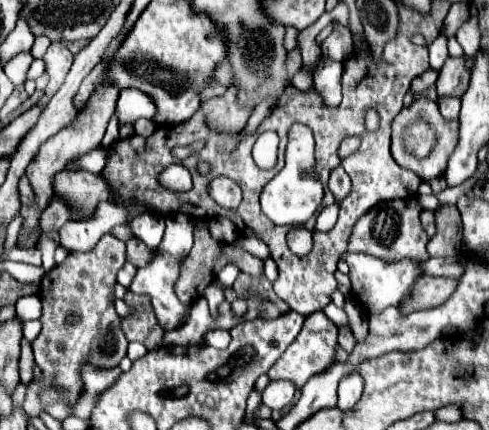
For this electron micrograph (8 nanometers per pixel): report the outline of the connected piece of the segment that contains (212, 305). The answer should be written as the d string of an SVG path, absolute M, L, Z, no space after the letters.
M211 283L207 289L205 289L205 293L203 293L205 297L207 297L207 303L209 303L210 314L213 315L213 318L216 319L218 317L218 306L225 297L223 297L223 291L221 291L221 287L217 287L215 283Z

